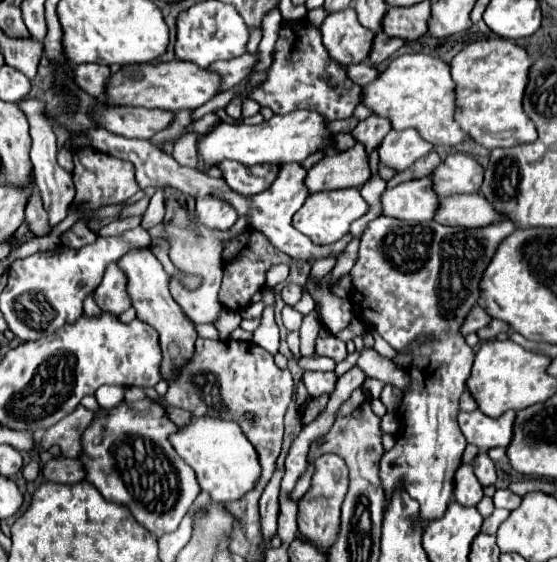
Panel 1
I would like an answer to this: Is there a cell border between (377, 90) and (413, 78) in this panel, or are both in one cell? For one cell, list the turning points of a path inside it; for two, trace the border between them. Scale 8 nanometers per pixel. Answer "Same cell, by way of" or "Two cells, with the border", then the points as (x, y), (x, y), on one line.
Same cell, by way of (396, 91)

